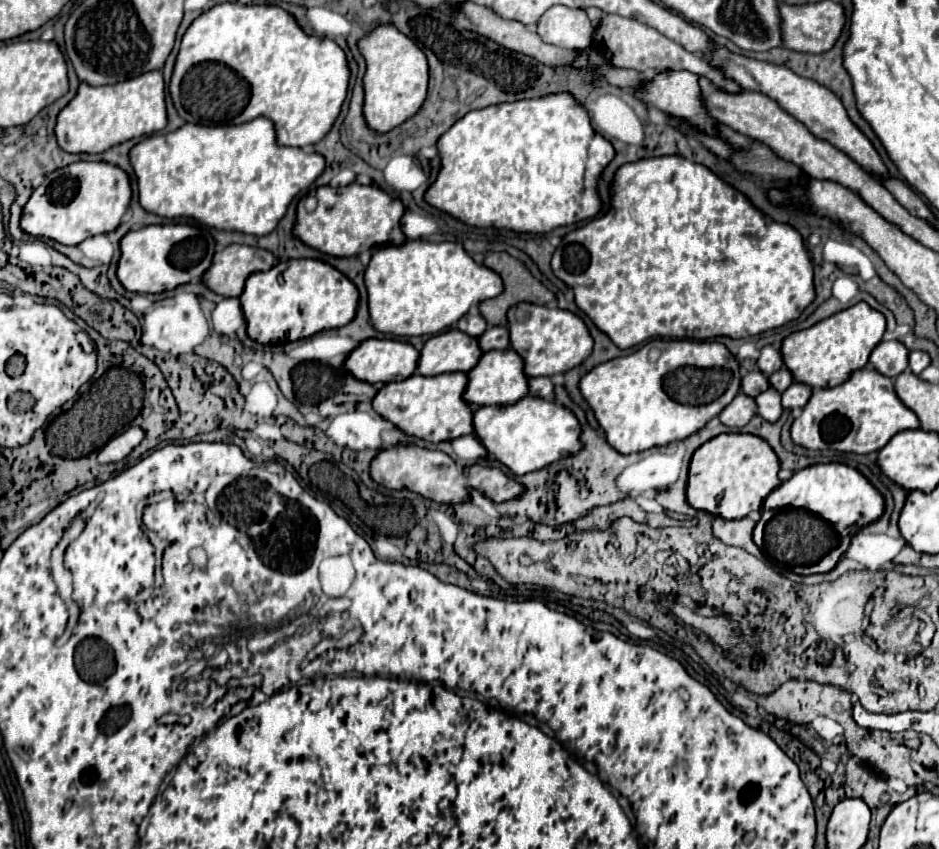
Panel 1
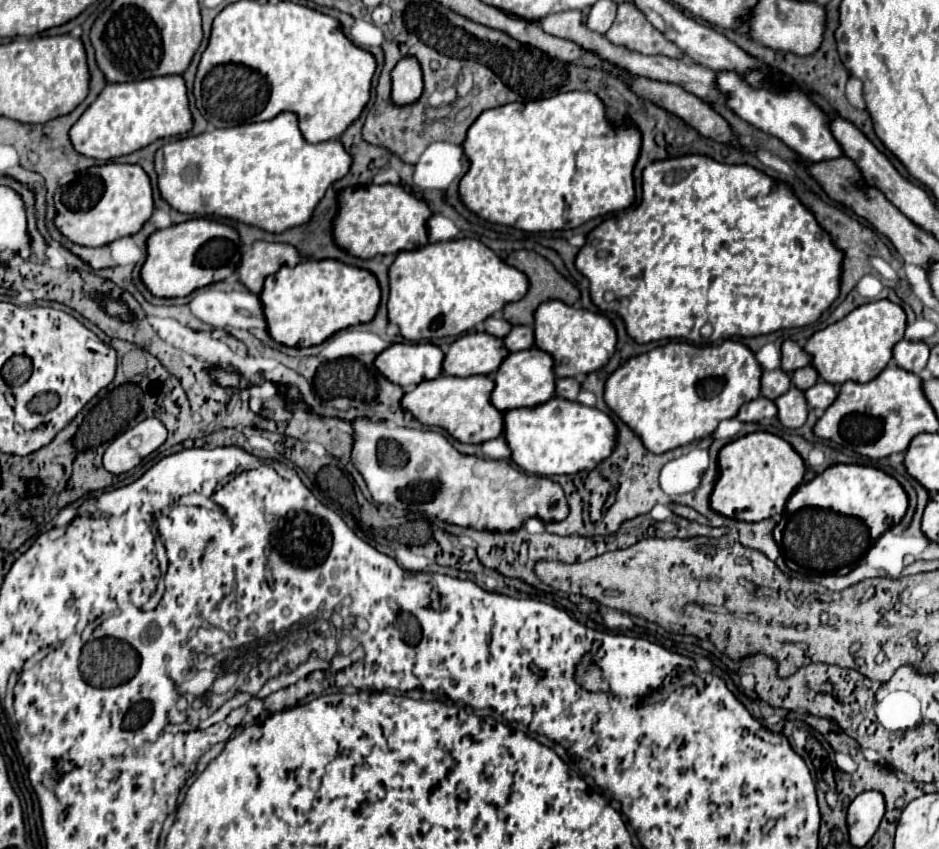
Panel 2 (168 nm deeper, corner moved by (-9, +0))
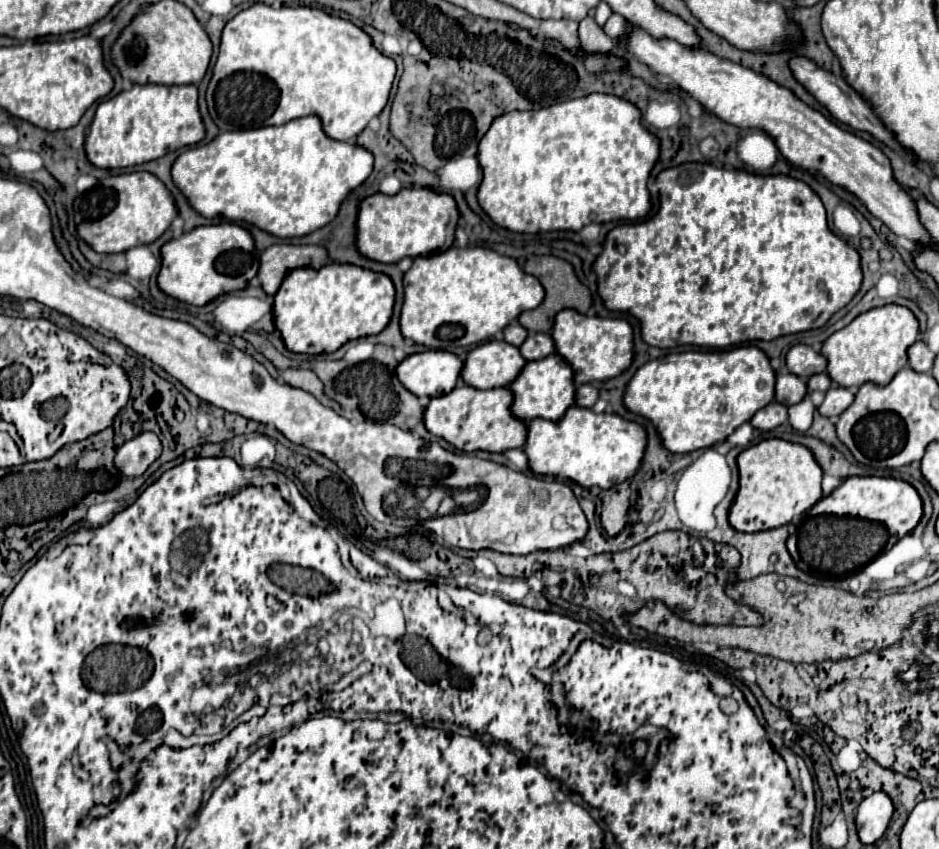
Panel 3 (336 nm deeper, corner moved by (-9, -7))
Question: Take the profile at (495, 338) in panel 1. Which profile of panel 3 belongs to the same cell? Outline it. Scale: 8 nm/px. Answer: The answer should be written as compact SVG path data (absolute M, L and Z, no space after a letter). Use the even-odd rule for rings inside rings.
M530 333L518 349L526 361L528 359L542 359L554 351L554 341L548 333Z

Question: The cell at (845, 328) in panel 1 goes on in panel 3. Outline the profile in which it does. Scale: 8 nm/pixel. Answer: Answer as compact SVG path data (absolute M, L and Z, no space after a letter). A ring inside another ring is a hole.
M884 305L858 315L850 325L830 335L820 353L826 357L826 375L840 387L858 389L862 383L888 385L898 369L906 365L906 349L918 337L914 313L902 305Z

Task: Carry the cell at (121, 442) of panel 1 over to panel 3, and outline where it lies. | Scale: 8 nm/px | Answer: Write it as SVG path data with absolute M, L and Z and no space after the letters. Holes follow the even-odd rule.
M144 431L138 437L118 447L114 467L124 477L140 477L162 453L162 443L156 433Z

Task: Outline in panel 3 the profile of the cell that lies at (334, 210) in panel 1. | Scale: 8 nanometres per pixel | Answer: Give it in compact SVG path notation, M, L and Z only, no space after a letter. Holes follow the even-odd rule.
M400 189L388 197L382 193L362 199L356 219L358 251L380 263L396 263L402 257L420 257L452 247L458 209L452 195L434 193L432 189Z

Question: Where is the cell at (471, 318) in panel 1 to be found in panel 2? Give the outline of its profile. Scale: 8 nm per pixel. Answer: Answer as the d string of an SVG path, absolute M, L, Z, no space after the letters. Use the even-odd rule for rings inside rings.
M500 312L500 314L494 314L494 316L490 316L490 318L484 322L484 330L486 330L488 334L492 334L492 336L498 336L498 338L504 338L504 336L508 336L510 328L512 328L512 324L508 324L508 322L504 320L502 312Z

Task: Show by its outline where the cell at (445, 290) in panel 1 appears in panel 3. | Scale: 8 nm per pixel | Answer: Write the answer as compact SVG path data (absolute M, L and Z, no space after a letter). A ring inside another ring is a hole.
M450 247L442 253L416 257L404 273L400 331L406 339L432 349L476 345L502 331L522 311L538 307L542 299L540 281L524 273L512 257L484 247Z

